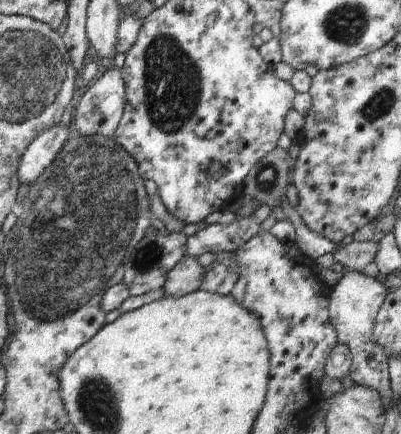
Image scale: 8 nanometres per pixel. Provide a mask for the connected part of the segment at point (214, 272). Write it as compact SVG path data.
M219 251L215 253L217 260L205 268L205 279L200 289L219 295L230 295L237 283L239 269L235 251Z

